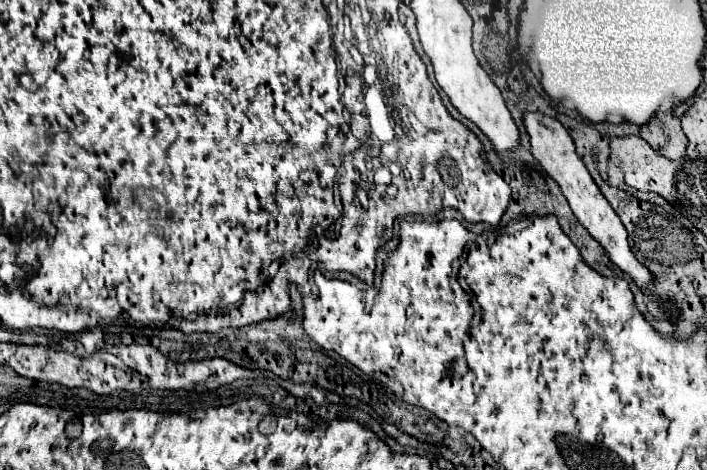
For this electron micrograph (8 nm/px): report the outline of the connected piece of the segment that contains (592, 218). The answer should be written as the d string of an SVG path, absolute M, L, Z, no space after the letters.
M526 111L526 113L522 113L522 121L524 121L524 127L526 127L526 133L530 135L530 145L532 145L530 151L532 151L534 159L542 165L542 169L554 181L558 181L558 185L560 185L564 197L568 199L570 209L578 217L578 221L606 249L606 253L608 253L608 257L610 257L610 261L614 265L618 265L624 273L628 273L636 281L638 287L646 287L650 283L652 275L632 255L630 245L628 245L628 235L626 235L626 229L624 229L620 217L614 213L614 209L610 207L610 203L604 199L604 195L600 193L598 185L594 183L594 179L590 177L588 169L584 167L582 159L576 155L574 141L568 135L568 131L562 127L562 123L558 123L552 117L546 117L542 113L530 113L530 111Z

